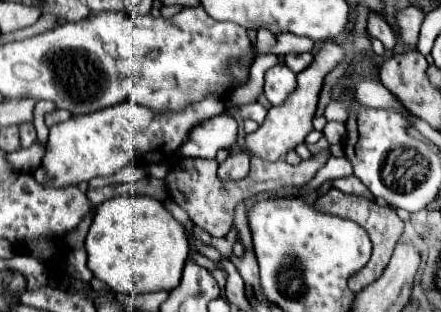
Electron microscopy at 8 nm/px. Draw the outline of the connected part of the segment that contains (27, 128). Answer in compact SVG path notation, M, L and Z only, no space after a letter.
M31 123L19 125L19 130L21 148L29 148L29 146L33 146L35 140L37 140L37 134L35 134L35 130L31 130Z

